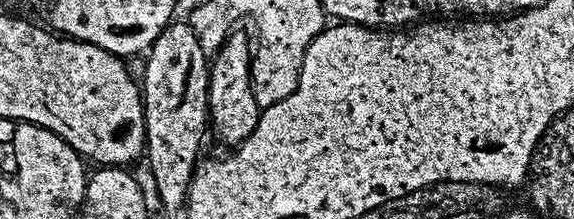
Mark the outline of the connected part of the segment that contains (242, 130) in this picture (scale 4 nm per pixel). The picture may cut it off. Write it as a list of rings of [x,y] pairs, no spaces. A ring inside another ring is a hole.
[[[234,29],[225,39],[209,63],[209,120],[211,134],[221,142],[230,142],[236,148],[251,134],[261,118],[262,107],[257,105],[253,95],[251,73],[251,38],[243,31]]]

